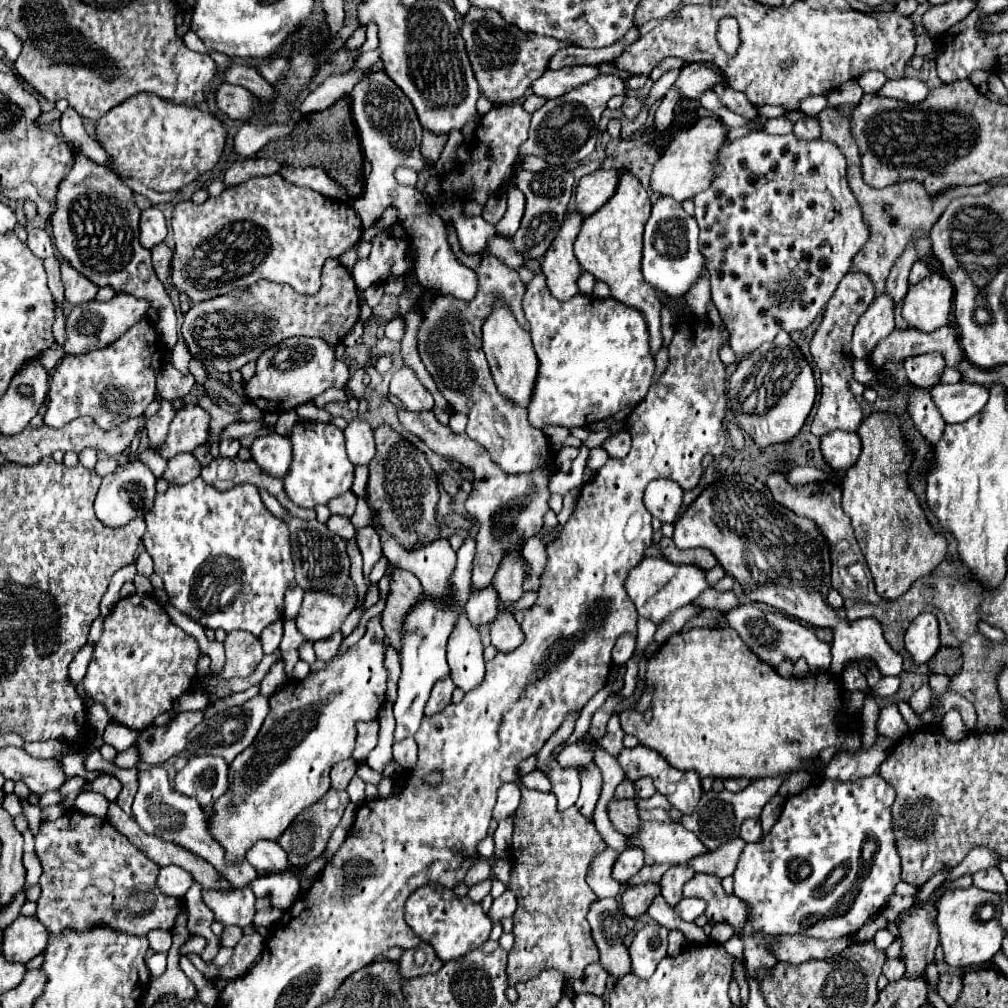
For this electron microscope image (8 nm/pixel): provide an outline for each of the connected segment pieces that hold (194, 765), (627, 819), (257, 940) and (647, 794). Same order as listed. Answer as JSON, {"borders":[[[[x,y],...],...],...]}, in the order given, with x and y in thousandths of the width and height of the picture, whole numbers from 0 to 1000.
{"borders":[[[[188,751],[185,761],[175,767],[175,785],[196,793],[198,801],[210,799],[226,785],[226,757],[222,751]]],[[[607,793],[603,797],[603,811],[611,824],[627,830],[635,820],[635,811],[629,793]]],[[[258,926],[242,928],[236,934],[236,938],[232,939],[230,951],[224,957],[216,959],[216,967],[214,969],[222,971],[222,973],[228,973],[232,969],[242,967],[242,963],[246,963],[254,955],[254,951],[256,951],[260,941],[262,941],[262,930]]],[[[637,771],[629,779],[631,779],[631,789],[637,791],[637,793],[645,793],[651,787],[651,781],[649,781],[645,771]]]]}

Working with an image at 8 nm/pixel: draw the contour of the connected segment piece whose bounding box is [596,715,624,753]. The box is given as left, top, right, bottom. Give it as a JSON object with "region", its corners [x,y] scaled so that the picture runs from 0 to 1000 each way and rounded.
{"region":[[[607,709],[607,713],[603,715],[601,729],[595,735],[591,735],[591,739],[603,747],[615,747],[619,743],[617,733],[619,733],[619,725],[615,721],[615,713],[613,713],[613,709]]]}

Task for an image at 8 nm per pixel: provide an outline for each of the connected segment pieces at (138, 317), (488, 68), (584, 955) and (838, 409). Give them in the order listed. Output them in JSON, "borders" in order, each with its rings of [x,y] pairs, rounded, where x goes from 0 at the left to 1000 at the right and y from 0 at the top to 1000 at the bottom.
{"borders":[[[[115,291],[113,297],[109,297],[105,301],[89,299],[89,301],[77,303],[77,305],[71,307],[71,311],[65,316],[67,338],[65,338],[63,346],[69,352],[81,352],[81,350],[87,350],[91,346],[97,346],[97,344],[101,346],[101,344],[113,340],[117,334],[121,334],[131,322],[145,316],[149,307],[151,307],[149,299],[137,297],[137,295],[127,293],[127,291]]],[[[466,7],[460,17],[458,37],[462,41],[462,51],[476,82],[476,90],[488,98],[490,102],[506,102],[520,94],[520,90],[542,70],[544,59],[558,49],[556,41],[548,41],[546,37],[532,37],[530,33],[516,33],[516,29],[508,29],[502,21],[496,21],[492,13],[486,9]]],[[[520,779],[516,785],[516,818],[510,820],[506,840],[510,850],[506,882],[514,890],[514,902],[510,906],[510,939],[504,945],[504,973],[512,977],[540,961],[556,961],[563,973],[571,973],[581,957],[595,951],[581,914],[583,898],[591,892],[581,876],[581,864],[601,836],[571,801],[556,807],[550,787],[528,785]]],[[[841,271],[837,279],[831,283],[829,291],[819,303],[819,309],[815,313],[815,320],[812,322],[806,338],[804,338],[804,350],[813,364],[813,378],[815,378],[815,390],[812,408],[808,412],[804,428],[812,434],[835,426],[835,428],[849,428],[855,420],[855,406],[847,392],[841,386],[841,376],[845,374],[845,348],[843,348],[843,336],[847,322],[851,320],[853,313],[861,307],[865,297],[869,295],[867,279],[859,271]]]]}

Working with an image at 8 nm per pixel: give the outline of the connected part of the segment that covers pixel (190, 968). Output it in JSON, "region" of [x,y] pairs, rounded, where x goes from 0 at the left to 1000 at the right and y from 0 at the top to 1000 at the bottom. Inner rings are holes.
{"region":[[[181,947],[177,955],[179,955],[179,961],[185,965],[185,969],[187,969],[187,971],[190,971],[192,975],[194,975],[196,971],[202,971],[202,967],[200,967],[200,965],[198,965],[198,963],[196,963],[188,953],[187,953],[187,949],[183,949],[183,947]]]}

